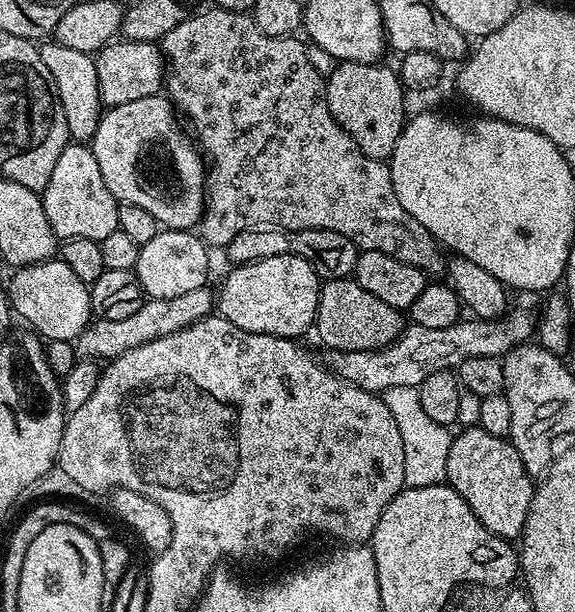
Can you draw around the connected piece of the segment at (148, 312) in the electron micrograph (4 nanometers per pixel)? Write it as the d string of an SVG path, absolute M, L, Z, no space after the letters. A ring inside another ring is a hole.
M205 286L198 290L189 290L179 298L169 300L145 299L142 307L126 318L113 320L93 319L82 334L75 340L74 347L77 357L93 362L107 362L126 354L126 350L134 350L154 338L162 338L166 334L174 334L194 322L211 316L214 312L214 292Z

